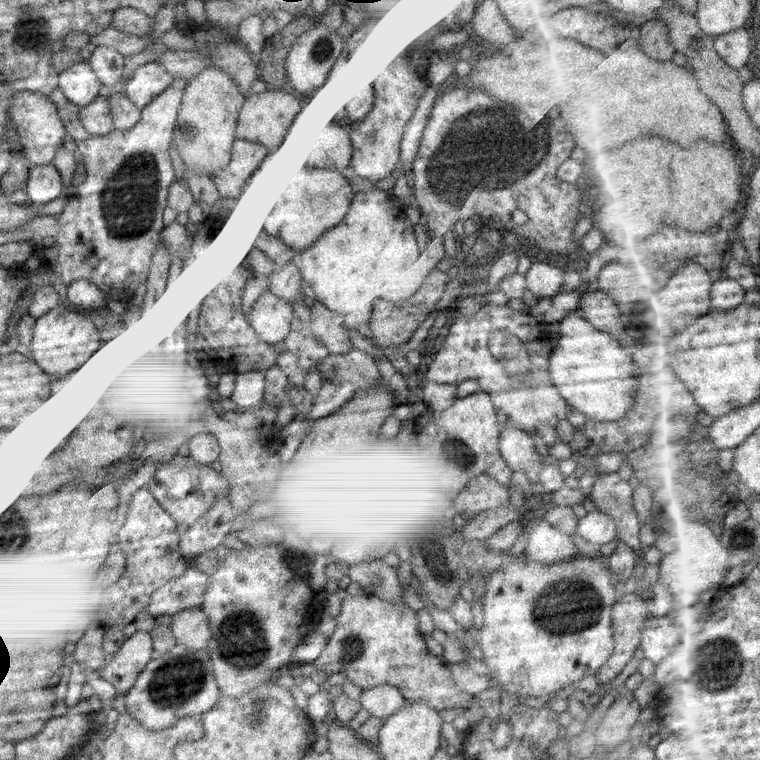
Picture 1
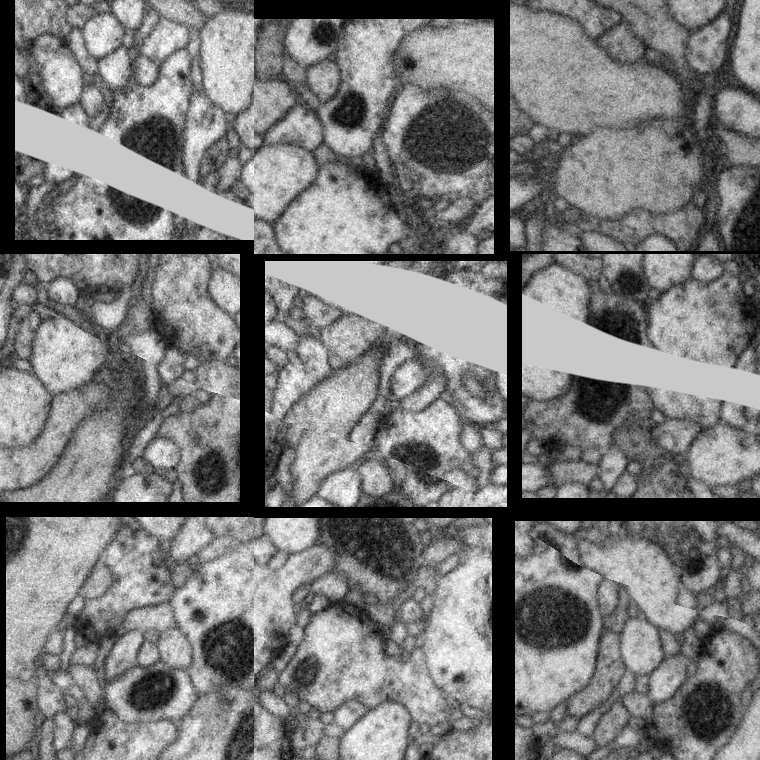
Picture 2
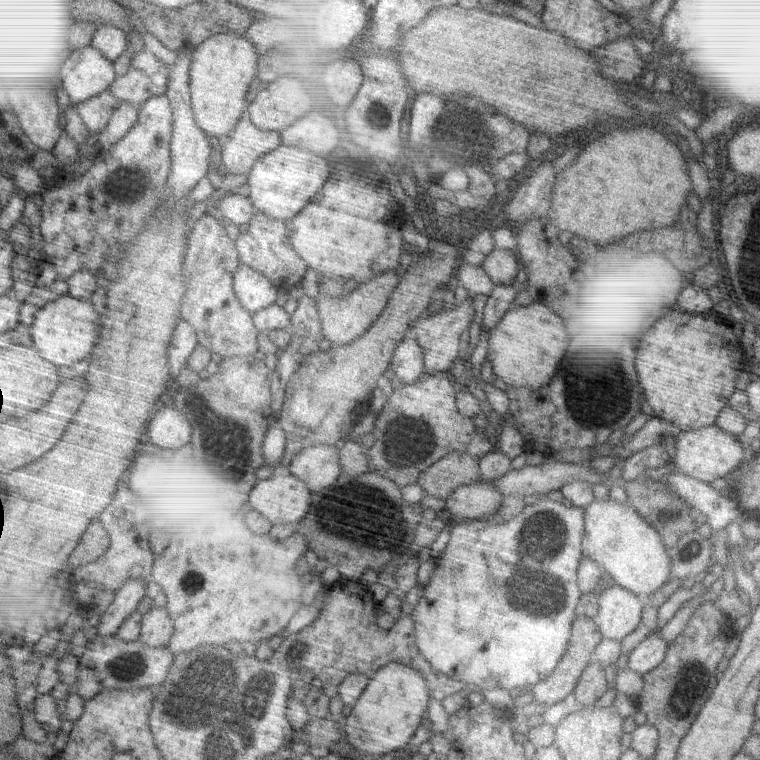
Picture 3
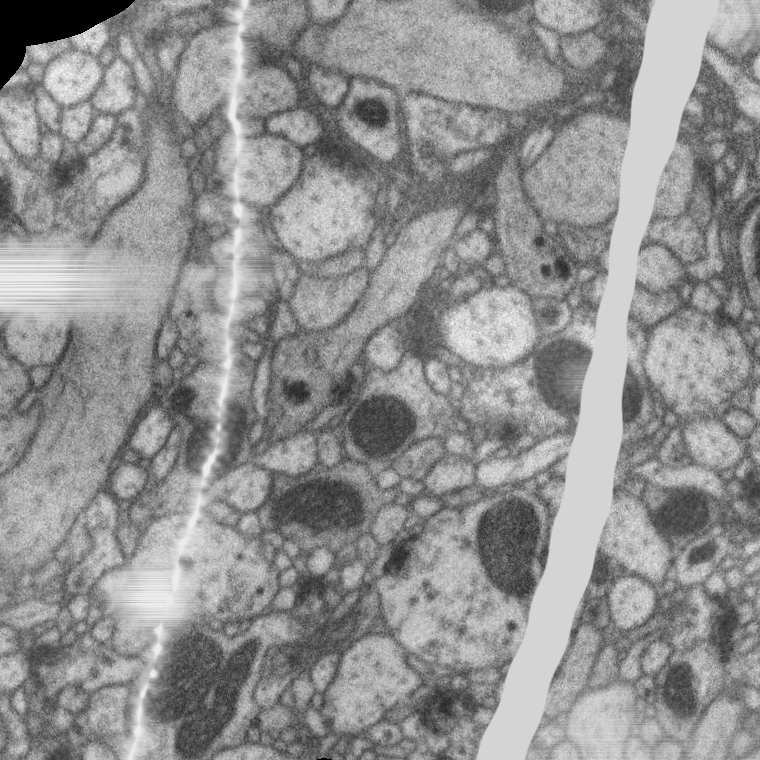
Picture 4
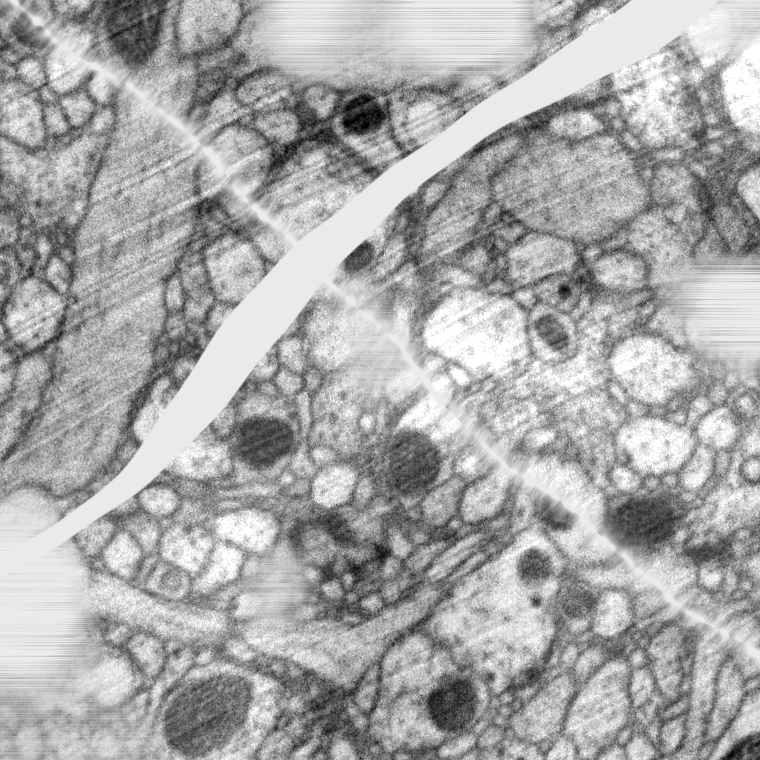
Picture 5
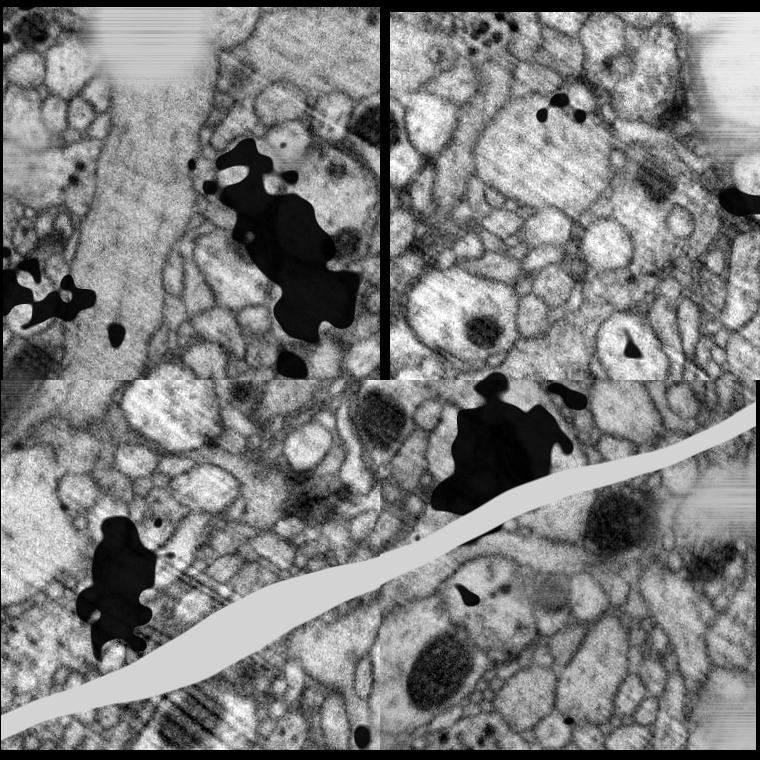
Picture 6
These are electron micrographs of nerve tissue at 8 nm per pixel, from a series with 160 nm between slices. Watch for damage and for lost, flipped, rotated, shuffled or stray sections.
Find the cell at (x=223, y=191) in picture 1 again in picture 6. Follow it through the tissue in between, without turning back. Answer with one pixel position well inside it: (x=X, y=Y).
(x=241, y=121)

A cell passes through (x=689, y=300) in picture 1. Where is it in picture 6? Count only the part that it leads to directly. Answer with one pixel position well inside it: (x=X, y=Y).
(x=604, y=245)

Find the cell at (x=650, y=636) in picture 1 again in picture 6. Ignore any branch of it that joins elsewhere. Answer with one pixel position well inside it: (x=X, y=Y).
(x=587, y=598)

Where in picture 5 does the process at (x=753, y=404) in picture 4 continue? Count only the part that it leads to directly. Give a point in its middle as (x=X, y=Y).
(x=721, y=427)

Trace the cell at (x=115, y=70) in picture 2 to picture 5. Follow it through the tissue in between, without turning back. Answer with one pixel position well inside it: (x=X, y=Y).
(x=77, y=107)

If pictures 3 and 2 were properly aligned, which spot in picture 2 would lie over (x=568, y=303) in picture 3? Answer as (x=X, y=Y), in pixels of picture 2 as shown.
(x=580, y=263)

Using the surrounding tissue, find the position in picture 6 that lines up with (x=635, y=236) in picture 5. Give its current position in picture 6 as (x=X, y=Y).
(x=627, y=215)

